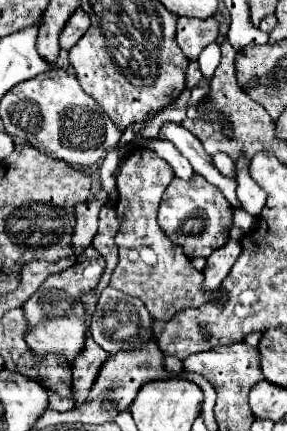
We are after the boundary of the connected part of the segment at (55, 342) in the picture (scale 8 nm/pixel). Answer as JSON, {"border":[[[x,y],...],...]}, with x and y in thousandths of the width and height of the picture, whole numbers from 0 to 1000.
{"border":[[[296,601],[261,610],[254,619],[206,629],[192,638],[171,638],[157,657],[178,657],[171,666],[136,666],[87,703],[80,703],[80,726],[101,749],[101,768],[87,777],[94,800],[129,819],[129,824],[164,824],[164,819],[206,819],[233,828],[240,842],[254,842],[261,824],[289,810],[296,796],[296,722],[275,684],[289,675],[324,671],[366,624],[366,601]]]}

